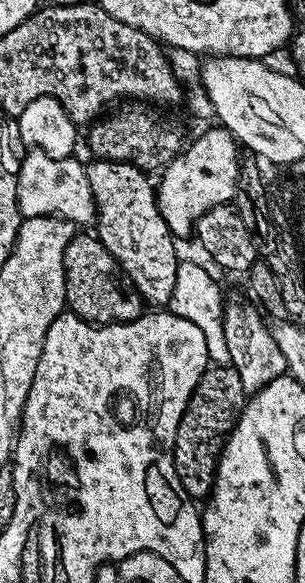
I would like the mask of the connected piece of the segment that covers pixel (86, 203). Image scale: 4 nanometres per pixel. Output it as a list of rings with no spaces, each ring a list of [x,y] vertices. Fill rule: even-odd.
[[[31,149],[30,155],[21,159],[16,180],[16,200],[18,211],[23,218],[53,216],[65,222],[74,223],[75,227],[86,228],[95,221],[94,197],[88,184],[86,166],[77,162],[77,157],[53,159],[42,150]]]

